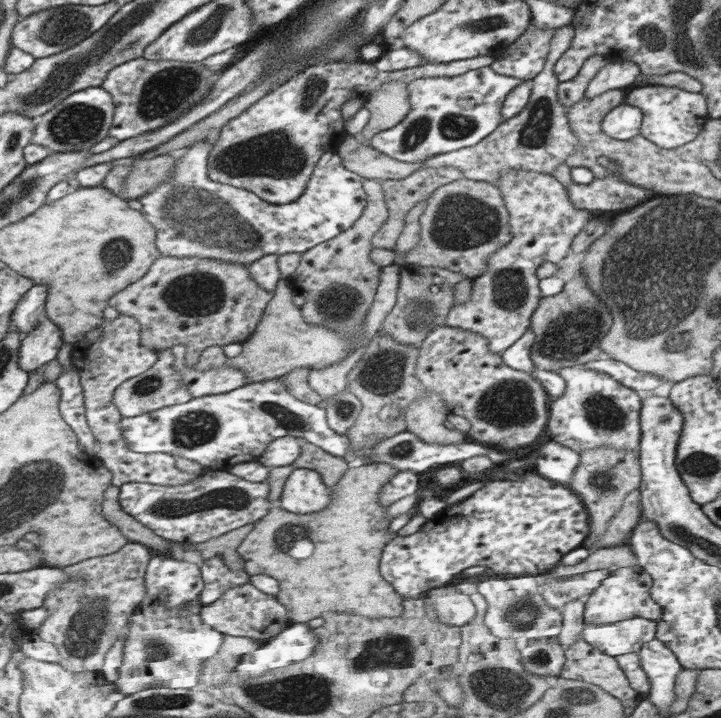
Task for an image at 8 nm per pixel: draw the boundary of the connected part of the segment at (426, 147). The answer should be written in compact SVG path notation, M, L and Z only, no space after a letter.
M491 66L469 70L451 78L417 78L407 84L407 98L411 100L409 114L393 128L375 134L367 144L399 162L425 162L437 154L473 148L503 122L503 102L507 94L519 86L519 78L503 76Z

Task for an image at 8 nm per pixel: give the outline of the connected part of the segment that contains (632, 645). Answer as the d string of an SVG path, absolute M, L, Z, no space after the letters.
M627 618L625 622L613 622L613 624L585 624L583 626L583 636L581 640L595 646L607 656L619 656L619 654L629 654L629 652L639 652L643 644L651 642L659 630L659 624L653 620L645 618Z

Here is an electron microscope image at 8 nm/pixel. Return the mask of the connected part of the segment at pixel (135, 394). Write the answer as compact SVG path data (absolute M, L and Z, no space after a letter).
M165 348L159 352L159 362L157 366L153 366L153 370L147 370L145 374L141 374L139 378L125 382L119 390L117 390L117 398L115 404L119 406L121 414L125 418L137 418L141 414L149 414L149 412L157 412L157 410L165 410L169 406L175 404L183 404L183 402L191 402L195 396L191 394L189 386L187 386L187 378L181 374L181 370L177 370L177 356L173 354L171 348Z

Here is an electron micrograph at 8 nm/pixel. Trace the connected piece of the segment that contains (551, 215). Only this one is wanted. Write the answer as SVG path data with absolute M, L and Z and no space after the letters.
M511 172L501 178L497 188L509 212L509 232L513 232L513 240L489 258L487 272L473 280L465 304L453 304L447 312L445 326L483 336L491 352L503 356L503 352L531 328L531 314L537 312L541 290L537 290L535 270L545 266L545 262L559 264L565 258L565 250L573 246L577 234L585 230L593 216L577 208L563 184L547 174Z

